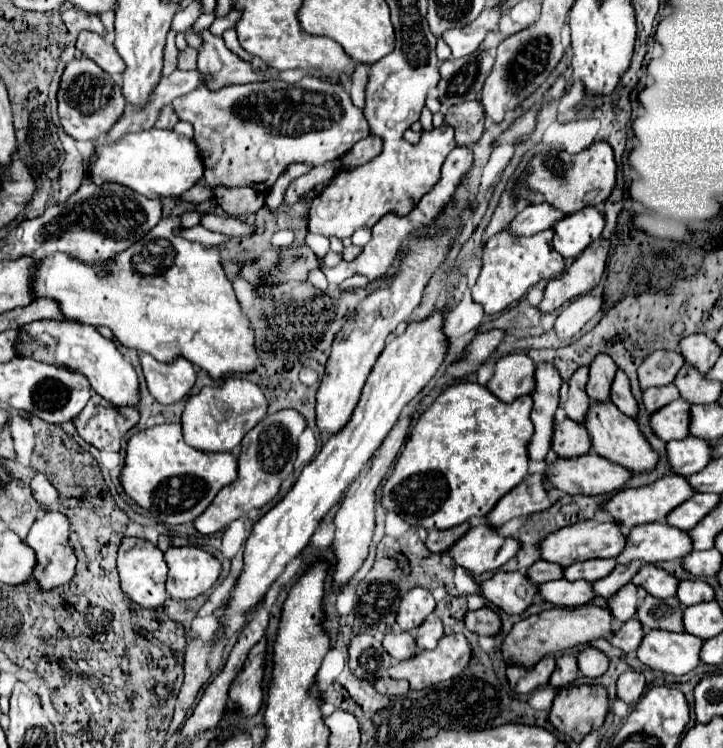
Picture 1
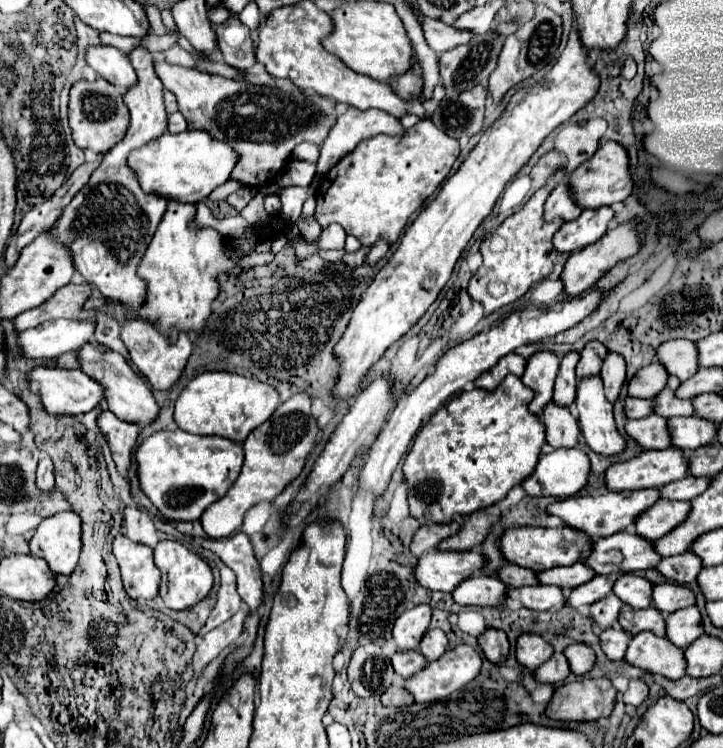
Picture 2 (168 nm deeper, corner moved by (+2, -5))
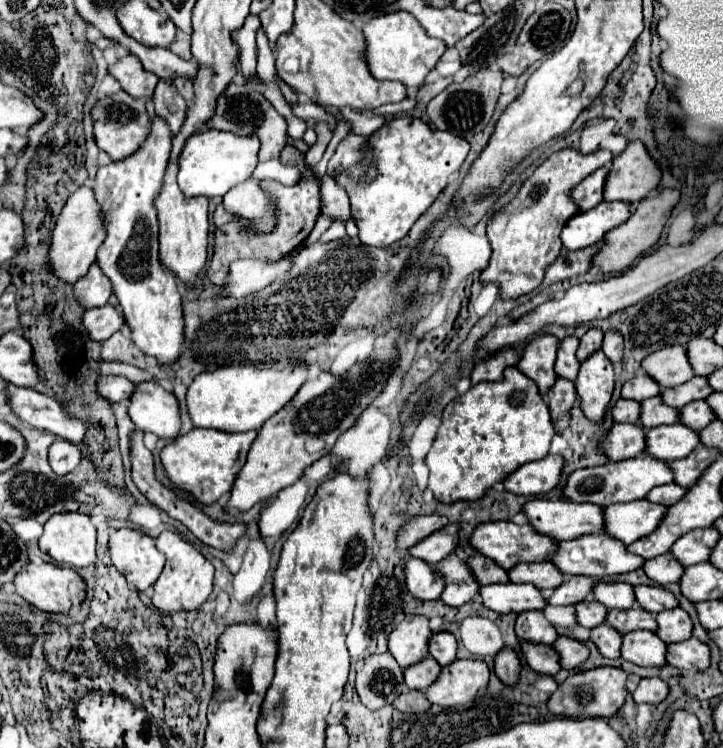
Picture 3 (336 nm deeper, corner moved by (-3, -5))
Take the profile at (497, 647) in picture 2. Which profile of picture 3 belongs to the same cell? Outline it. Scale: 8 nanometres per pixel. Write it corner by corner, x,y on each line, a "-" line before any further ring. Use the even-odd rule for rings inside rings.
502,649
502,653
498,653
496,657
496,677
504,683
504,685
516,685
520,679
520,659
512,649

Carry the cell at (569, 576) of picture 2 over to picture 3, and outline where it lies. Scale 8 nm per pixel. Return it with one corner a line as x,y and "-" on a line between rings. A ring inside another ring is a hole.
550,561
518,563
508,571
508,577
512,583
532,583
540,591
552,591
566,579
554,565
550,565

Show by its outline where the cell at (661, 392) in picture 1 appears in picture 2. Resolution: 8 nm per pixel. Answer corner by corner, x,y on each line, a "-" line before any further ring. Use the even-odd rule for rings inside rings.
627,397
625,401
625,415
627,419
643,419
655,411
655,401
653,399
633,399

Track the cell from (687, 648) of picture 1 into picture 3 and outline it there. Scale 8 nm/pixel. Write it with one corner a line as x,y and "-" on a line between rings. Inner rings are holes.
630,631
622,639
622,657
642,667
666,665
666,643
652,631

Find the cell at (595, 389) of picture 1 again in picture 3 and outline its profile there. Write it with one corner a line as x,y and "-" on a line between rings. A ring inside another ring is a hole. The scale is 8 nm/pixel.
598,327
588,329
588,331
582,335
582,339
580,339
580,347
578,347
578,351
576,351
578,361
584,361
588,355
592,355
596,349
600,349
600,345
602,345
602,337
604,337
602,329
598,329

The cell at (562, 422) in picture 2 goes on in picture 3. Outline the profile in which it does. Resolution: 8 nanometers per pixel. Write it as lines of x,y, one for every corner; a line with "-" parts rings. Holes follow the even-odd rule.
556,377
556,383
548,391
548,407
552,417
558,417
560,413
570,411
574,399
576,399
574,383
564,377

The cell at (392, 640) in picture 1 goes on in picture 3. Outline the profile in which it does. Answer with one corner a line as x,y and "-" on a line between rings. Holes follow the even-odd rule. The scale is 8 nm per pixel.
426,657
418,665
412,665
410,669
404,671
406,685
416,691
426,691
438,679
440,669
442,667
438,665
438,661
434,661
432,657

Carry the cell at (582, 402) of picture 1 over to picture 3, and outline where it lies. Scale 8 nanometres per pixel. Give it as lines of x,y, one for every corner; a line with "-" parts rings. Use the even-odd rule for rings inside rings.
564,337
558,347
558,357
556,357
556,375
566,377
570,381
576,379
580,361
576,359
576,349
578,349
578,339
576,337

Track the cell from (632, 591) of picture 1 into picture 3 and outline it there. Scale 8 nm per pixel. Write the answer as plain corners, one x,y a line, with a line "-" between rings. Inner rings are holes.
592,597
576,603
574,607
576,607
578,625
582,625
586,629
592,629
592,627
604,623
604,619
606,619
606,607
598,605
598,601
594,601

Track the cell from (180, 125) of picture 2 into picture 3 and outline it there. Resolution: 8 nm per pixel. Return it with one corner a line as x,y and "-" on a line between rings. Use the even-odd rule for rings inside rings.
160,79
152,97
154,115
164,119
172,133
178,133
182,119
186,115
186,101
174,87
174,79

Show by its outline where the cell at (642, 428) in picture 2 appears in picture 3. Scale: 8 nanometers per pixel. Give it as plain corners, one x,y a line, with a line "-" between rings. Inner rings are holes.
614,423
602,437
602,441
598,441
598,447
602,455
606,455
610,461
632,459
638,457
638,453
644,453
644,433
646,431
640,425

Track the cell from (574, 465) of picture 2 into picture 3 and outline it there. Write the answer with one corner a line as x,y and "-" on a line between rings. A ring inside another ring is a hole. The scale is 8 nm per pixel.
548,455
540,461
526,463
522,469
512,471
502,483
504,489
514,495
538,495
546,493
560,483
562,473
562,457
560,455

